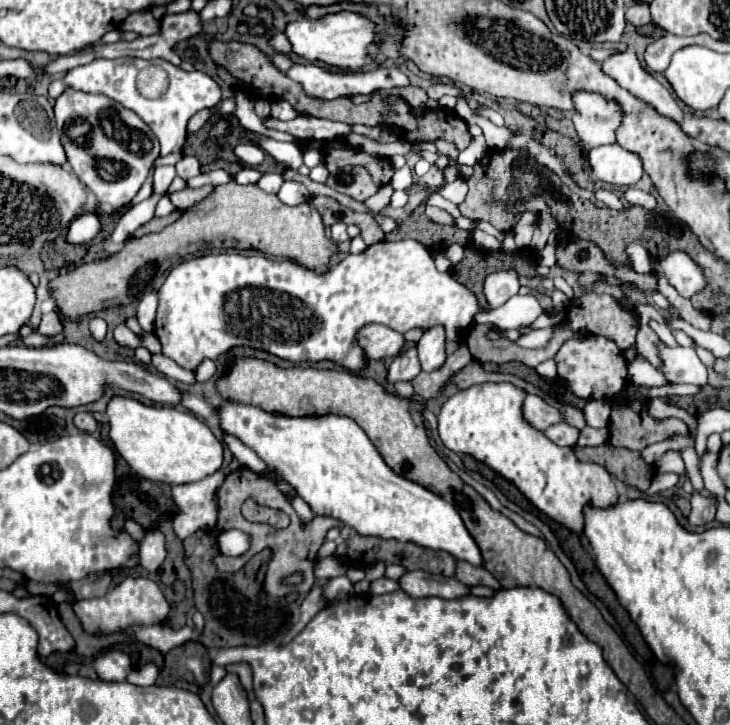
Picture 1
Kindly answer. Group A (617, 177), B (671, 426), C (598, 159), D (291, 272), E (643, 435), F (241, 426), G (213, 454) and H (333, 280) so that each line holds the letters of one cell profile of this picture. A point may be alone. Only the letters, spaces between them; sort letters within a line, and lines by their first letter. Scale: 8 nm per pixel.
A C
B E
D H
F
G

